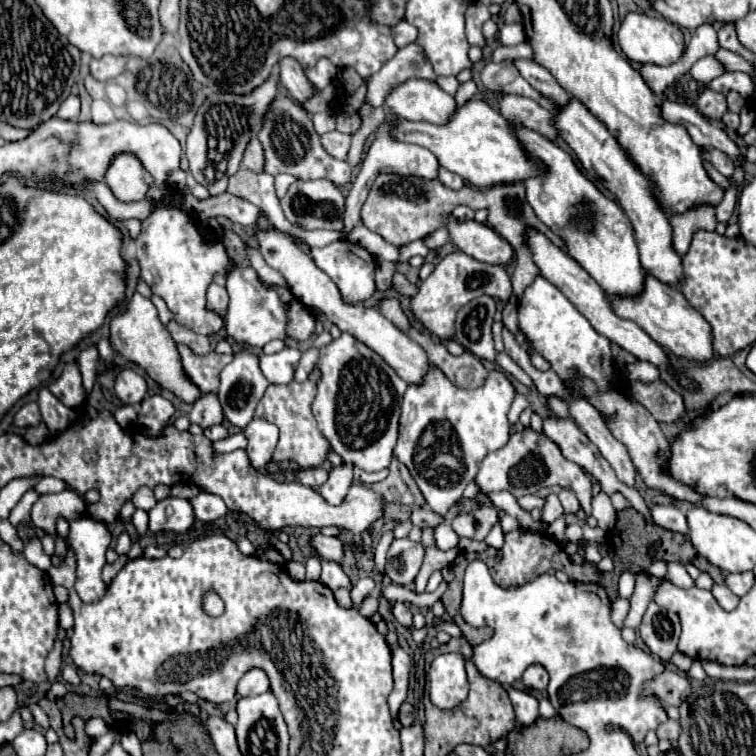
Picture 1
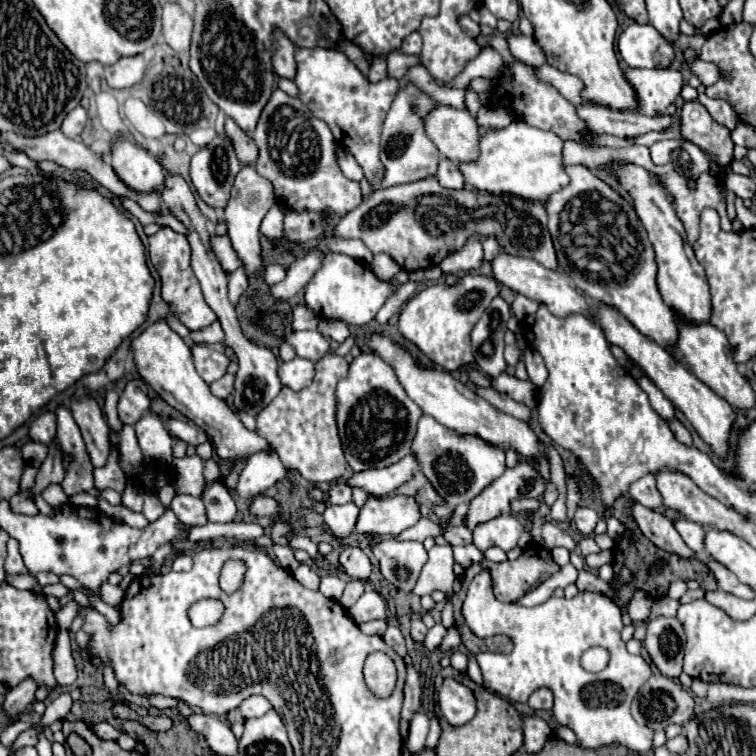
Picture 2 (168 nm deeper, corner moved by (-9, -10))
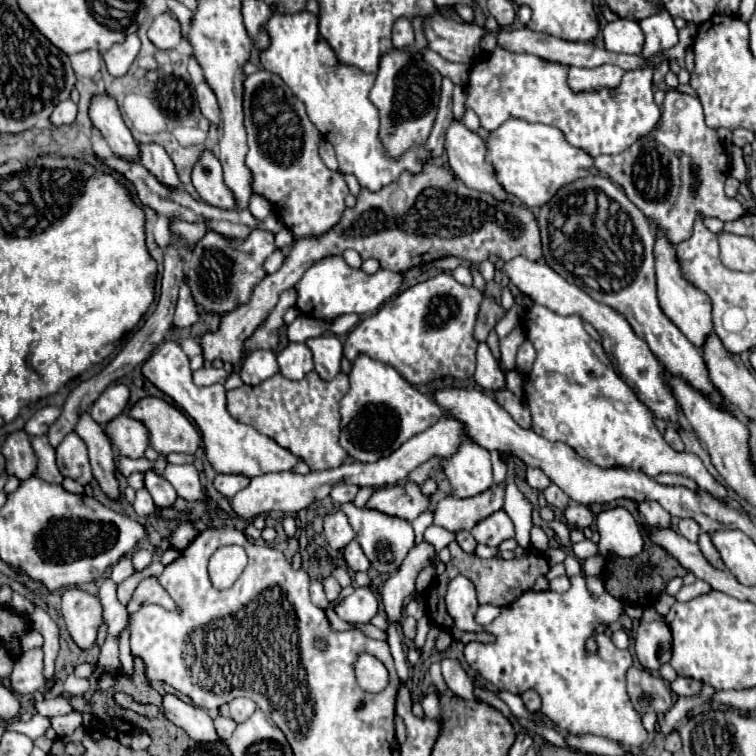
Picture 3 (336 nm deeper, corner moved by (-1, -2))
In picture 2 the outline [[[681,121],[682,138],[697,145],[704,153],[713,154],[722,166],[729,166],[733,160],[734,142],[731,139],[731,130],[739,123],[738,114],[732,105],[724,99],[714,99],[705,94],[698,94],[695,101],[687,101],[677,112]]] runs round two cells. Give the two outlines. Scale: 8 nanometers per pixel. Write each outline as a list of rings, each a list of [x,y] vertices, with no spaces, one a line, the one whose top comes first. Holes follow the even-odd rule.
[[[698,94],[698,101],[708,109],[710,115],[714,117],[717,123],[725,125],[729,130],[733,130],[739,123],[738,114],[734,111],[732,105],[724,99],[714,99],[705,94]]]
[[[698,100],[684,103],[677,115],[681,121],[682,138],[697,145],[704,153],[713,154],[720,165],[730,165],[734,153],[731,130],[717,123]]]

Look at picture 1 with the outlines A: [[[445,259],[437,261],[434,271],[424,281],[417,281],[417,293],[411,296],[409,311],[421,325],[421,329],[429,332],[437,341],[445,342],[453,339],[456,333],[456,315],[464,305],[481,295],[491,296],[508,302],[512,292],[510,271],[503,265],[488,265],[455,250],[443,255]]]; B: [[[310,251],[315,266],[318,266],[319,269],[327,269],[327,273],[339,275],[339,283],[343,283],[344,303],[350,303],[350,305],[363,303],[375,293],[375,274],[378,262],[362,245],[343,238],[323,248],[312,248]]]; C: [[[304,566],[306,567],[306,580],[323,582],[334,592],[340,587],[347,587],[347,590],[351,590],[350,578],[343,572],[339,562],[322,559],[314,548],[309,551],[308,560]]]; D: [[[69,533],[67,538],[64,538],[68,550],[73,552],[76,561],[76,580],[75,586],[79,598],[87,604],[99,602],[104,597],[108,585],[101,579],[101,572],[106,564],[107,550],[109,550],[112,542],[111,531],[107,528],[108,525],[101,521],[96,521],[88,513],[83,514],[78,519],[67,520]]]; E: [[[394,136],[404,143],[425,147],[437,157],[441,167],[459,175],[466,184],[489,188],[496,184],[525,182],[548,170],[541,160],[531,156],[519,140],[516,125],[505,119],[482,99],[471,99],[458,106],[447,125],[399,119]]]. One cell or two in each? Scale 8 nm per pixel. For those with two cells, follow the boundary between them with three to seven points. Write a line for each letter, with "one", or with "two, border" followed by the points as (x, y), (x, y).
A: one
B: one
C: two, border (308, 558), (315, 557), (320, 564), (321, 572), (318, 580)
D: one
E: one

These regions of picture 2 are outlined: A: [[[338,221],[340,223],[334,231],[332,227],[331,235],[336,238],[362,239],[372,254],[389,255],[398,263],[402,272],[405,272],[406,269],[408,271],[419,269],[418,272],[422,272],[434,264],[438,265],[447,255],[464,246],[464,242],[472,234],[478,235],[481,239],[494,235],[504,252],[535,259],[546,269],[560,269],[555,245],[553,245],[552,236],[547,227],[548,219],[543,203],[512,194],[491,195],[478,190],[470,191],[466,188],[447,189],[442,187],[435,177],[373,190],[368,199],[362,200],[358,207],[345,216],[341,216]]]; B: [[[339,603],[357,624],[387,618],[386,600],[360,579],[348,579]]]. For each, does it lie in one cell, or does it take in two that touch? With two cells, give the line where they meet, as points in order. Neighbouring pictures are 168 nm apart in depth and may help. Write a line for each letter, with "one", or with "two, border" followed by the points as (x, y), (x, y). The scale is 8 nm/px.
A: one
B: two, border (366, 585), (363, 592), (347, 610)

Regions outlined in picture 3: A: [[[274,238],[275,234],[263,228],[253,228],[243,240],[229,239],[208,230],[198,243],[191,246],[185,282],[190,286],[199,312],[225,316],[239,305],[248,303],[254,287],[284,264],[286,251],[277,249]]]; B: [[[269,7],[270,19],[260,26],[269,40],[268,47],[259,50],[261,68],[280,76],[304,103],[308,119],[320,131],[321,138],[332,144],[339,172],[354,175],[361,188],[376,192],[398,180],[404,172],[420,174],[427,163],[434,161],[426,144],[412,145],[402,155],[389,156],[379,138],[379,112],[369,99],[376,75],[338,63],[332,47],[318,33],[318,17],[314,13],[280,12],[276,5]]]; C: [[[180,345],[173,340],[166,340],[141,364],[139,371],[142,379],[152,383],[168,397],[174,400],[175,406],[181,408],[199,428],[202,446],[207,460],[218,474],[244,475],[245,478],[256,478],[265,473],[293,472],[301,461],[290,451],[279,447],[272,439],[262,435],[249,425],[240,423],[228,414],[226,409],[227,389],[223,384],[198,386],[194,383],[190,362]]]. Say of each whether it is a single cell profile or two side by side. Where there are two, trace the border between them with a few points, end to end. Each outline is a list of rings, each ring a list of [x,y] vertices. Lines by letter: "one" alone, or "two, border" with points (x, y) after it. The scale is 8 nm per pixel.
A: two, border (276, 249), (262, 264), (266, 274)
B: one
C: one

